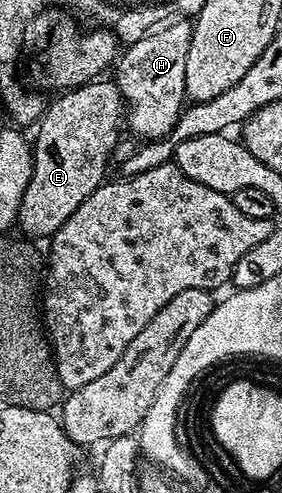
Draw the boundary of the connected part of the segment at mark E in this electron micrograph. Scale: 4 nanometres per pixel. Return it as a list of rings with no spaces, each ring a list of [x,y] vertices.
[[[108,77],[65,91],[45,106],[38,120],[40,132],[31,144],[33,175],[22,195],[18,216],[18,227],[25,236],[55,235],[74,209],[100,188],[106,179],[104,170],[110,167],[111,151],[122,138],[120,127],[122,131],[125,119],[120,86]]]

